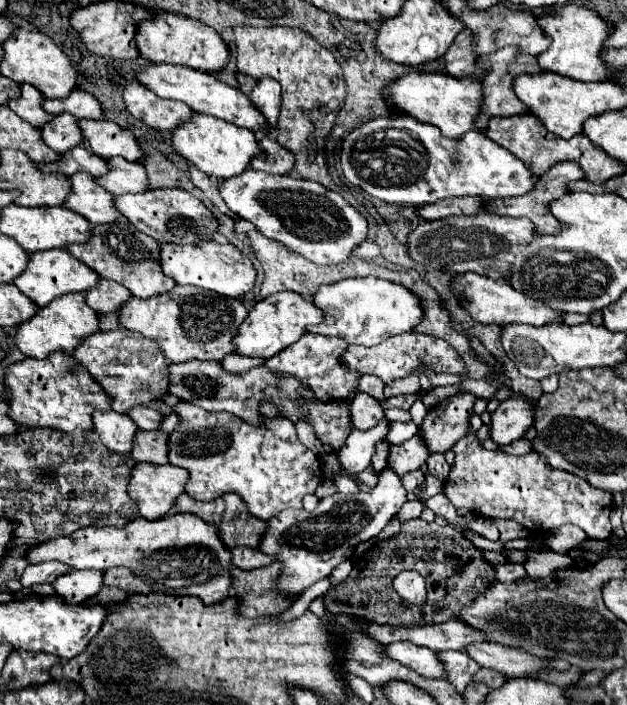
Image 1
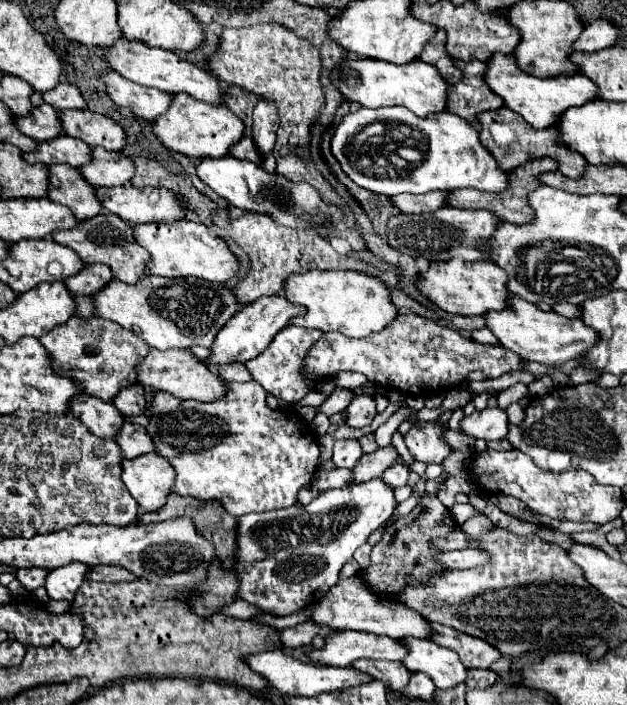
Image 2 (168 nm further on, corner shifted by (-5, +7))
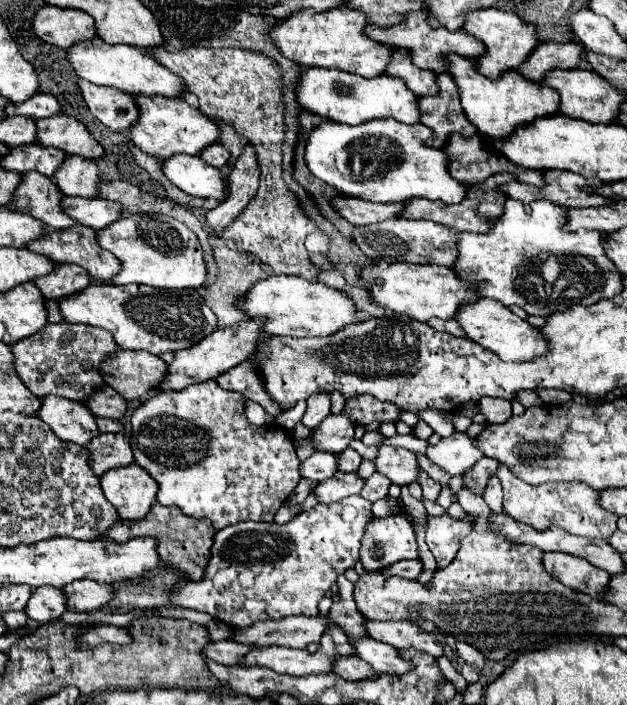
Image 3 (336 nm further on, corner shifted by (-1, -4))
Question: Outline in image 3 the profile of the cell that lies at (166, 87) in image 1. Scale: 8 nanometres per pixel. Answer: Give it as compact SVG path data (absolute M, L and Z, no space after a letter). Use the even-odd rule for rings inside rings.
M94 38L94 40L84 40L82 44L76 44L74 48L68 48L66 58L82 80L88 80L98 86L114 86L130 96L160 94L160 96L172 98L172 96L182 96L184 92L184 82L176 74L168 72L168 68L158 64L148 52L134 46L106 44L104 40Z

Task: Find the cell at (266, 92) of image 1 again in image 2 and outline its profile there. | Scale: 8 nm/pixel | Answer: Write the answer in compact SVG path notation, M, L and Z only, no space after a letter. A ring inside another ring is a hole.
M258 101L254 107L254 143L262 155L268 155L274 147L278 131L278 107L274 101Z

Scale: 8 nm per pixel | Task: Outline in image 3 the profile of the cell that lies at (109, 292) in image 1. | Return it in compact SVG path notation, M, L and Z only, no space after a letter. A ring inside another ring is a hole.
M60 264L54 266L50 274L34 280L34 284L44 298L60 300L62 296L76 294L86 286L90 286L90 276L84 268L78 268L74 264Z

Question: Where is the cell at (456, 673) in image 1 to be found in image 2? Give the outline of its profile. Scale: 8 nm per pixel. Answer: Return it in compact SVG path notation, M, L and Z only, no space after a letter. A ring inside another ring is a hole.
M402 639L410 649L408 657L402 661L412 673L420 671L432 677L436 689L450 689L466 679L466 667L462 665L458 653L434 645L430 639Z

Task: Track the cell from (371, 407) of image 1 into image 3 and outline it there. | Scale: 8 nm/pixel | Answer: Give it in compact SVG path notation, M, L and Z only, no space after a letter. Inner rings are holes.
M330 414L326 416L310 434L312 448L340 454L344 448L348 448L350 440L354 438L354 422L346 414Z

